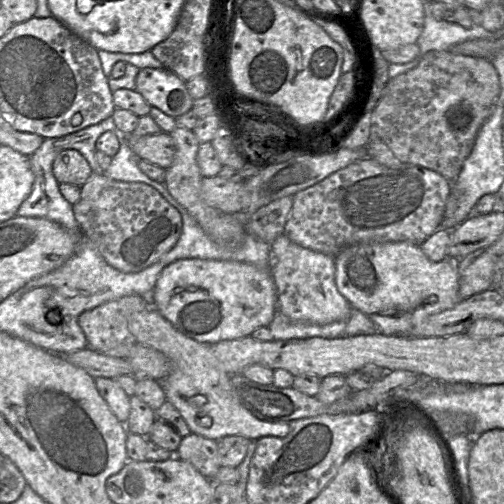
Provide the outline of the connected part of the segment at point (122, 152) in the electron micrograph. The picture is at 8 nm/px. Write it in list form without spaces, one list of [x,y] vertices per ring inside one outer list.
[[[126,136],[121,137],[121,145],[115,156],[111,159],[108,169],[102,172],[105,176],[112,180],[122,182],[141,182],[152,186],[160,194],[162,193],[170,205],[178,209],[181,206],[175,202],[166,192],[164,183],[152,180],[144,174],[138,167],[138,158],[133,153]]]

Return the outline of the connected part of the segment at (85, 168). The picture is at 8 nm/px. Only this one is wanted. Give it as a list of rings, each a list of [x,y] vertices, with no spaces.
[[[75,149],[61,151],[52,164],[53,175],[57,182],[84,185],[93,174],[86,158]]]

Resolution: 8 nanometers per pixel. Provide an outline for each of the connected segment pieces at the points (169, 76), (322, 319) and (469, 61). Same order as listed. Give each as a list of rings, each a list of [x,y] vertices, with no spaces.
[[[140,69],[135,90],[145,101],[168,116],[177,118],[193,107],[193,98],[188,93],[186,82],[167,69]]]
[[[281,234],[271,244],[269,271],[277,289],[277,311],[293,321],[312,324],[329,324],[347,319],[352,309],[350,303],[337,290],[335,284],[335,257],[304,248]]]
[[[449,50],[427,52],[414,68],[391,78],[372,110],[367,156],[389,167],[420,166],[454,182],[472,153],[477,134],[492,114],[500,94],[499,75],[489,59],[455,54]]]

